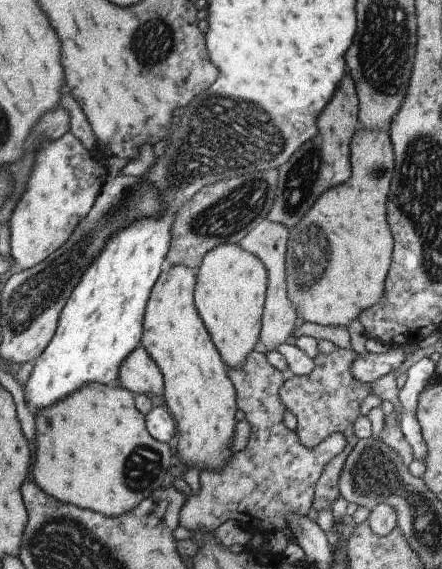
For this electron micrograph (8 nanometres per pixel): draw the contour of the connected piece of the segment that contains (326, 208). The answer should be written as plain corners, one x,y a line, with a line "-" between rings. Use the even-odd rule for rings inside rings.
358,126
353,132
349,144
350,149
350,174
349,177
337,185
337,187
331,187
327,191
323,191
313,207
309,207
309,213
301,217
301,223
297,223
291,231
288,233
288,240
286,247
327,247
327,258
325,258
325,271
321,271
321,276
317,275
319,279
313,279
313,283
309,283
309,287
293,287
293,303
297,303
297,316
302,317
306,321
315,322
319,325
324,326
343,326
345,327
353,318
358,317
358,313
373,305
382,294
384,290
384,279
389,267
389,257
391,257
393,241
391,241
391,235
389,235
389,227
387,227
387,219
385,219
385,201
387,201
387,191
389,191
389,181
392,176
392,165
393,165
393,151
390,137
388,136
387,130
368,130

